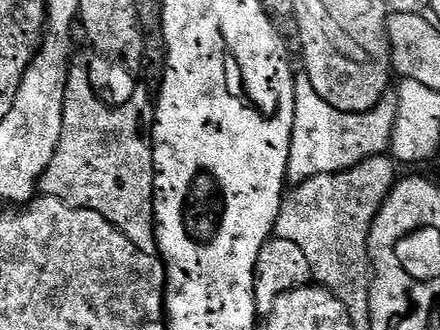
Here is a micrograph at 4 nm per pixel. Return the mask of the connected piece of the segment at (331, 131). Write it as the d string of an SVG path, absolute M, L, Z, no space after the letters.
M297 74L294 82L294 121L287 173L287 178L293 184L301 183L310 177L345 171L389 150L392 124L396 122L395 98L385 97L369 111L346 113L342 109L334 109L334 105L326 105L326 101L322 101L322 97L314 93L314 85L310 85L307 75Z

